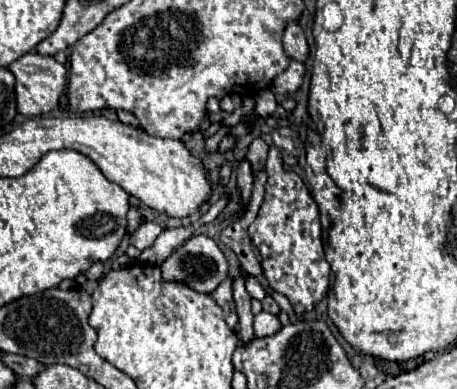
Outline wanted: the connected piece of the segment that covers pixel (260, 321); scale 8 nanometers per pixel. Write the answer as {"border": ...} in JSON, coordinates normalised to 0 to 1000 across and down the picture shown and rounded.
{"border":[[[571,799],[567,810],[558,810],[554,846],[558,846],[558,866],[589,866],[589,861],[602,861],[602,851],[615,846],[615,830],[611,830],[606,810]]]}

